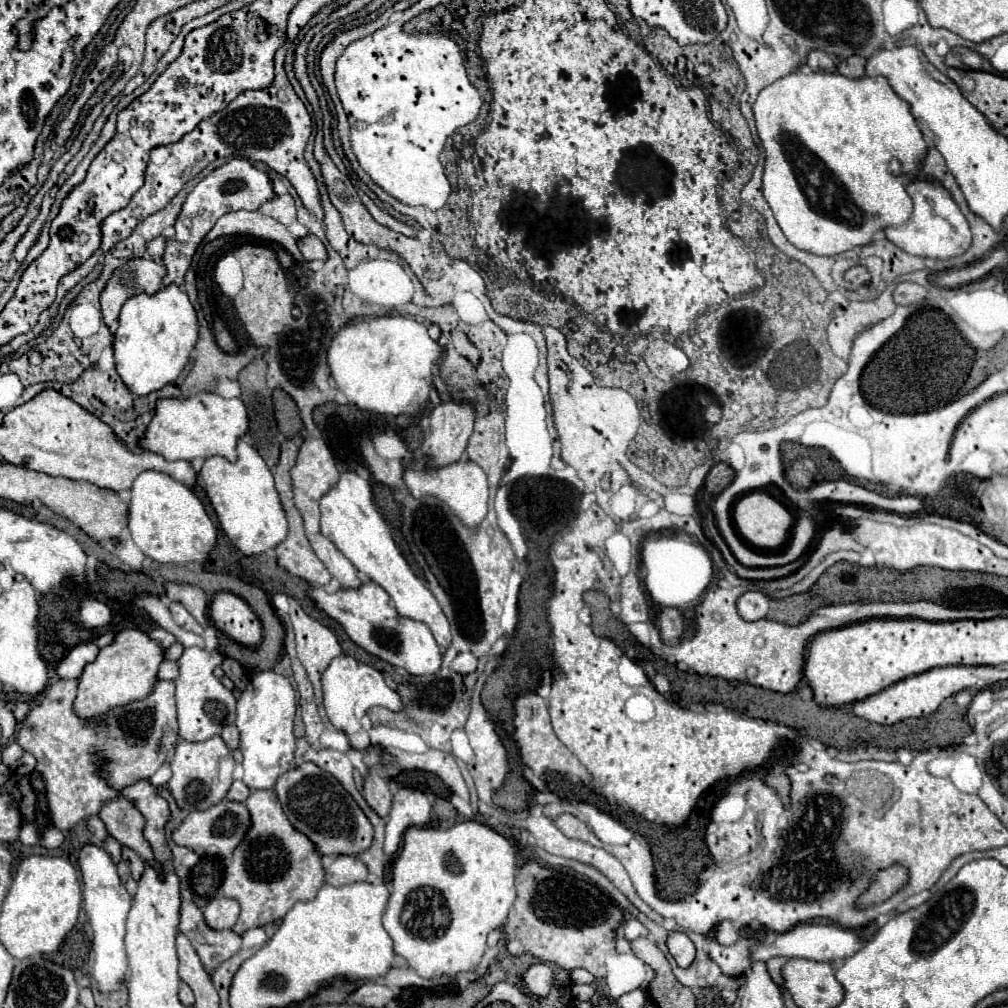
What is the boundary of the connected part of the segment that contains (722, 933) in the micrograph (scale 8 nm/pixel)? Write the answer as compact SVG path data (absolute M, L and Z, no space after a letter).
M724 920L724 922L718 924L718 928L716 928L716 940L720 944L724 944L724 946L730 946L730 944L734 944L738 940L738 930L734 928L734 924L730 920Z

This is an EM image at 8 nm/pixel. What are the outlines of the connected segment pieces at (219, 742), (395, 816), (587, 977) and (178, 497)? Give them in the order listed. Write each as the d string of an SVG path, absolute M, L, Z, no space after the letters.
M212 736L206 742L188 742L188 740L178 738L176 752L170 762L170 768L172 768L172 778L168 782L170 792L182 810L186 810L186 812L206 810L206 808L218 804L220 800L224 800L224 796L234 780L234 776L232 776L234 766L236 766L236 762L232 758L232 752L228 750L228 746L224 744L224 740L220 736Z
M400 788L392 798L392 810L386 816L384 854L396 854L408 826L426 826L430 822L430 810L432 804L424 792L416 788Z
M576 968L570 972L570 982L572 984L592 984L594 982L594 976L582 968Z
M146 470L134 480L134 486L130 488L130 492L132 492L132 500L128 506L128 530L134 544L148 558L152 558L158 564L184 564L184 562L202 564L208 558L208 552L216 544L216 528L210 516L206 514L202 502L194 496L194 492L188 486L184 486L182 482L174 480L164 472Z

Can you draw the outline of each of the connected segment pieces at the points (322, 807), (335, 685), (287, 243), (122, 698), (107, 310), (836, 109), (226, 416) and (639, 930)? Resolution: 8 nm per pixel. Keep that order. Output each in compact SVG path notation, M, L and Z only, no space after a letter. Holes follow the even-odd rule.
M304 762L302 766L288 770L282 774L274 786L282 808L296 830L300 830L308 840L316 846L320 856L328 854L352 854L358 856L366 852L372 844L374 828L366 814L360 810L356 800L344 790L344 786L328 772L320 770L312 762ZM286 792L286 794L282 794Z
M338 656L330 662L328 670L324 670L322 690L324 690L324 708L326 708L326 714L328 714L330 722L338 730L346 732L346 736L350 740L350 746L356 748L356 750L370 748L368 734L360 724L360 720L364 718L368 708L372 708L372 706L384 706L384 708L390 708L390 710L400 710L402 708L402 702L400 702L398 694L384 682L382 674L368 664L362 664L362 662L354 660L352 656Z
M238 210L238 212L228 212L222 218L218 218L218 222L214 224L214 228L206 234L206 238L202 240L197 249L203 251L204 246L218 238L218 236L228 236L228 234L250 234L250 236L264 238L264 240L274 240L278 244L282 244L296 260L302 260L302 254L296 246L296 238L288 232L288 228L280 222L276 222L270 216L264 216L260 212L248 212L248 210Z
M126 628L116 632L112 644L100 648L98 656L88 662L78 678L78 694L74 710L78 718L84 718L88 724L96 724L108 710L116 706L126 706L140 698L148 698L158 682L158 666L164 660L164 648L138 628Z
M132 258L120 270L114 270L112 278L108 280L106 288L100 294L100 304L102 304L102 316L108 326L112 326L118 320L122 304L140 294L154 294L158 292L164 284L162 278L166 274L164 264L158 264L152 258Z
M796 70L792 74L786 74L784 78L778 78L770 86L766 86L758 94L752 110L754 110L758 138L762 142L764 152L766 152L762 192L764 192L766 202L770 204L770 208L774 212L774 218L776 218L778 226L782 228L784 236L796 248L806 250L810 254L818 254L818 256L834 256L834 254L846 252L850 248L868 244L874 238L874 234L880 232L882 228L886 228L886 226L900 226L900 224L904 224L910 218L910 214L912 214L912 198L906 192L906 184L916 176L918 162L926 156L926 142L924 142L924 136L922 136L920 128L916 126L914 116L910 114L910 106L902 98L898 98L894 94L894 90L890 88L890 84L886 82L884 76L876 76L876 78L870 78L870 76L846 78L846 76L838 74L838 72L810 72L810 74L804 74L802 70ZM892 158L900 160L900 164L902 164L902 174L900 176L892 176L888 172L888 162Z
M212 392L194 394L192 398L160 398L156 414L146 426L140 448L162 454L166 460L192 460L208 456L224 456L236 460L236 440L248 430L246 408L240 398L222 398Z
M630 918L624 924L624 936L626 936L626 940L634 940L634 938L640 938L640 936L646 936L646 934L648 934L648 930L636 918Z

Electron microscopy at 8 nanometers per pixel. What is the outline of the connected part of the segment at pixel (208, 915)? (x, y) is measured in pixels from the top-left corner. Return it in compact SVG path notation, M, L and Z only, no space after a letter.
M216 894L204 908L204 918L208 926L214 930L232 928L238 916L240 916L240 904L234 898L224 898L222 894Z

